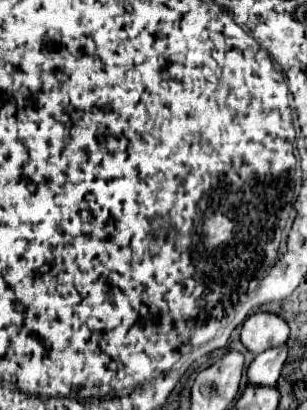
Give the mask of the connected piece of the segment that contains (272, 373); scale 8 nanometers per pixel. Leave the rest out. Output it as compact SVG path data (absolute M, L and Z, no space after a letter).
M286 344L284 346L274 346L274 348L268 348L268 350L260 352L248 368L248 380L252 384L276 386L280 370L286 362L286 356L288 356L288 346Z

